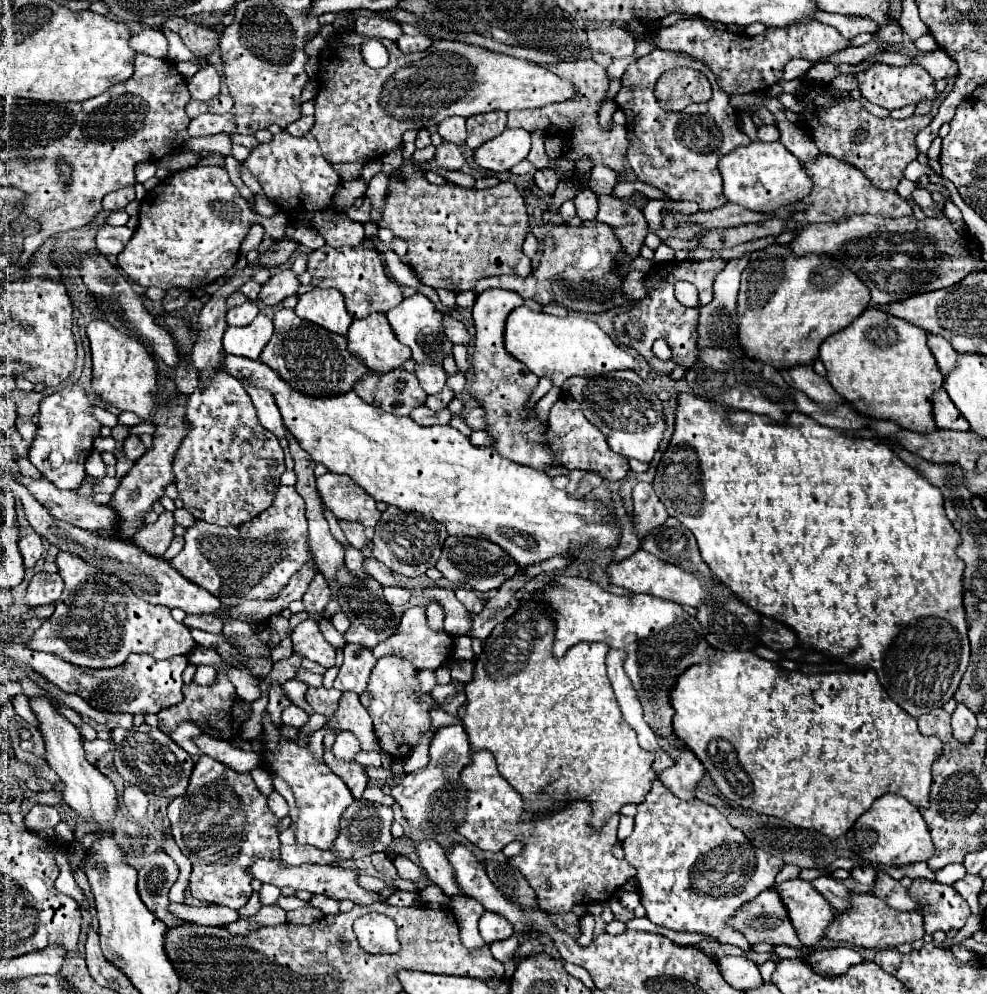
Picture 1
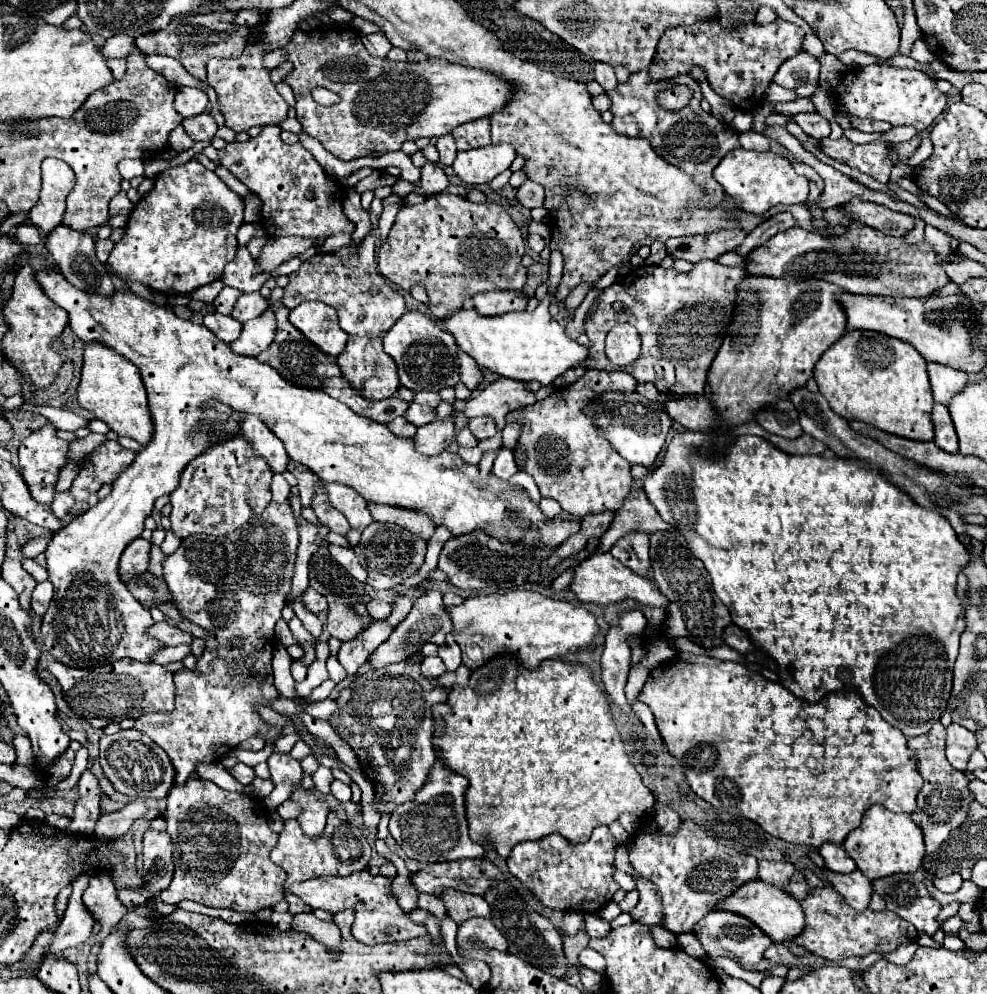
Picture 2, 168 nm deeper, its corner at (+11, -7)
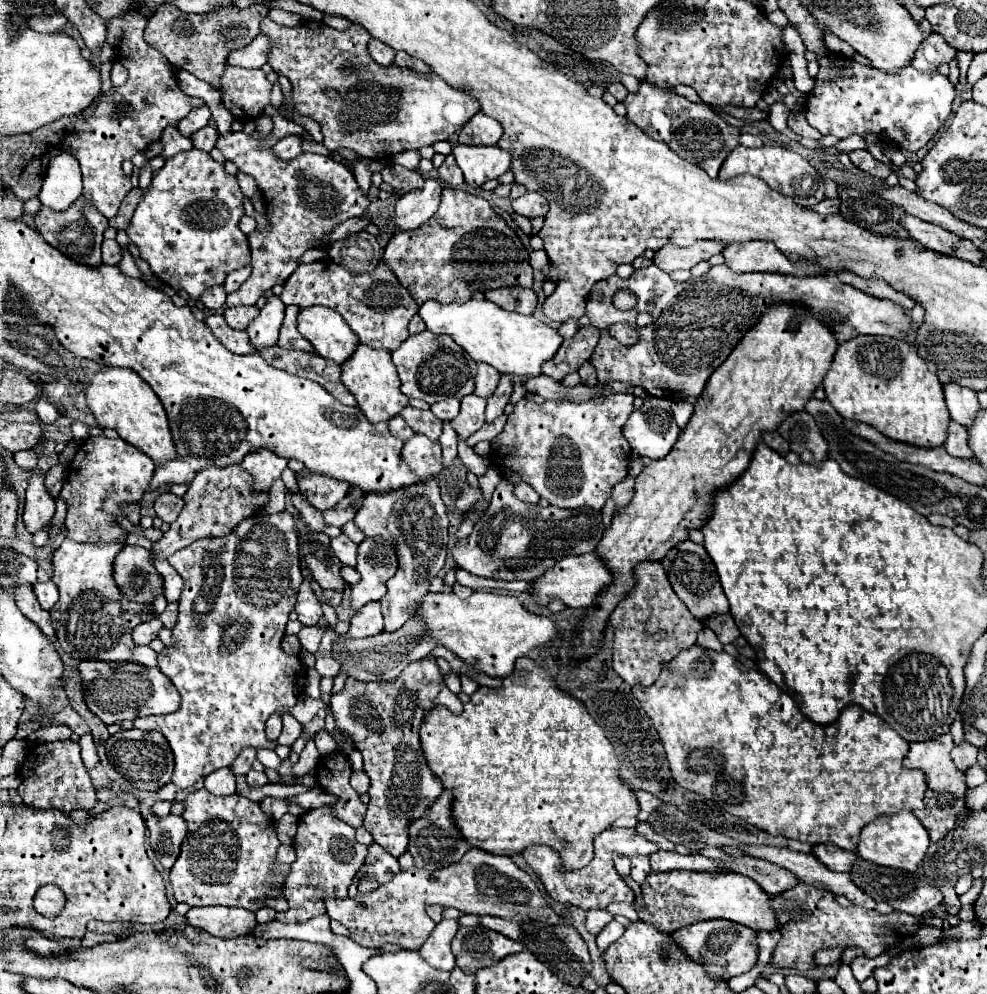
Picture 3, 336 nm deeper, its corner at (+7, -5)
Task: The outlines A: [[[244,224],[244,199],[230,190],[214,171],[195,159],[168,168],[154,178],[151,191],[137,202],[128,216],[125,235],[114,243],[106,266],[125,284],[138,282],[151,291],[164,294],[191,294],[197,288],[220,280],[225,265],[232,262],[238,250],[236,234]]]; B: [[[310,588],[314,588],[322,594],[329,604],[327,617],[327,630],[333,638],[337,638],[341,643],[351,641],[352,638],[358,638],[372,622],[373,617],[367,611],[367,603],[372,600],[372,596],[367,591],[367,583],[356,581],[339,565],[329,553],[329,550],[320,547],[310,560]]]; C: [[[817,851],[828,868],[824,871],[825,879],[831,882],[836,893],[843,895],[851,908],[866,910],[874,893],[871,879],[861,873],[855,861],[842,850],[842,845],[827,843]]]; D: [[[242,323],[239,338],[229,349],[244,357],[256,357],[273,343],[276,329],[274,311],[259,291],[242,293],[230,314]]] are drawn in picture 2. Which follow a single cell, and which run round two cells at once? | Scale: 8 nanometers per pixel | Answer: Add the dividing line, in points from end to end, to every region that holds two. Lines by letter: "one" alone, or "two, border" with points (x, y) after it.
A: one
B: one
C: two, border (828, 869), (837, 873), (850, 873), (858, 869)
D: two, border (270, 307), (256, 317), (242, 323)

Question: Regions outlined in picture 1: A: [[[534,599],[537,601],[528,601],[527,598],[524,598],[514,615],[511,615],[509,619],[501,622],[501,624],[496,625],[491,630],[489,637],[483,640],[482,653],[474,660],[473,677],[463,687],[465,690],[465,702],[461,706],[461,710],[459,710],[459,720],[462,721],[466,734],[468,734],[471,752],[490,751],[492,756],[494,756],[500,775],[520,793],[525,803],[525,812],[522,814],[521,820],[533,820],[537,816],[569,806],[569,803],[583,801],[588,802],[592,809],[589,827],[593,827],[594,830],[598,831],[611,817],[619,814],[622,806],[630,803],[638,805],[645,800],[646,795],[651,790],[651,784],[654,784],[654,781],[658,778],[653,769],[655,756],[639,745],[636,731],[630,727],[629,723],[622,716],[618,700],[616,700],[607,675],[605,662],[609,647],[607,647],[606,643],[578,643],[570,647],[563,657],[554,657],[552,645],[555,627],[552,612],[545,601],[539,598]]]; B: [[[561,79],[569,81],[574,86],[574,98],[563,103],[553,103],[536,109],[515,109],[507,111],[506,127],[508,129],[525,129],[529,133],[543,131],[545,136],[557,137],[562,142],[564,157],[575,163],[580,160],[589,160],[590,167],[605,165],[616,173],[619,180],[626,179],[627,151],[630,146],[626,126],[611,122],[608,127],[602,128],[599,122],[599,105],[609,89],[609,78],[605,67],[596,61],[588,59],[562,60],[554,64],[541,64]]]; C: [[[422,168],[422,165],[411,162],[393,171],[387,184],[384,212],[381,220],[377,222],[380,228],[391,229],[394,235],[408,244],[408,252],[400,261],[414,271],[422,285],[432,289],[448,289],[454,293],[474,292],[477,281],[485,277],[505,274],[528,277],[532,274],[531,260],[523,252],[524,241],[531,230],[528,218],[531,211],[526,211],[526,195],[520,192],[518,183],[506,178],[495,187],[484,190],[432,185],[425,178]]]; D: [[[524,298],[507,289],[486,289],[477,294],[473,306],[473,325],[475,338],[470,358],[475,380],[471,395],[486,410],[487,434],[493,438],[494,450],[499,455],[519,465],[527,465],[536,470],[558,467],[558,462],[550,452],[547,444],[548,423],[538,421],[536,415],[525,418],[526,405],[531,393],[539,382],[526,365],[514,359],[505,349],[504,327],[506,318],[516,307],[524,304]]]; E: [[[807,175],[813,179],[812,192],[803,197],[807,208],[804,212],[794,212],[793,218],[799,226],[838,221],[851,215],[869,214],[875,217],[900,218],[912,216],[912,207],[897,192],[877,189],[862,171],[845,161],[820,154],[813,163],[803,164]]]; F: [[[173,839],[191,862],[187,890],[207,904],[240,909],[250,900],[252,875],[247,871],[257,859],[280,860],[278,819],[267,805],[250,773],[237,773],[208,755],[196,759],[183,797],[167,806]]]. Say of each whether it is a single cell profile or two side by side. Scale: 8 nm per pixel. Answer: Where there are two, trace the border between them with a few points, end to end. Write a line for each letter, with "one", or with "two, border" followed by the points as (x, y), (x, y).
A: one
B: one
C: one
D: one
E: one
F: one

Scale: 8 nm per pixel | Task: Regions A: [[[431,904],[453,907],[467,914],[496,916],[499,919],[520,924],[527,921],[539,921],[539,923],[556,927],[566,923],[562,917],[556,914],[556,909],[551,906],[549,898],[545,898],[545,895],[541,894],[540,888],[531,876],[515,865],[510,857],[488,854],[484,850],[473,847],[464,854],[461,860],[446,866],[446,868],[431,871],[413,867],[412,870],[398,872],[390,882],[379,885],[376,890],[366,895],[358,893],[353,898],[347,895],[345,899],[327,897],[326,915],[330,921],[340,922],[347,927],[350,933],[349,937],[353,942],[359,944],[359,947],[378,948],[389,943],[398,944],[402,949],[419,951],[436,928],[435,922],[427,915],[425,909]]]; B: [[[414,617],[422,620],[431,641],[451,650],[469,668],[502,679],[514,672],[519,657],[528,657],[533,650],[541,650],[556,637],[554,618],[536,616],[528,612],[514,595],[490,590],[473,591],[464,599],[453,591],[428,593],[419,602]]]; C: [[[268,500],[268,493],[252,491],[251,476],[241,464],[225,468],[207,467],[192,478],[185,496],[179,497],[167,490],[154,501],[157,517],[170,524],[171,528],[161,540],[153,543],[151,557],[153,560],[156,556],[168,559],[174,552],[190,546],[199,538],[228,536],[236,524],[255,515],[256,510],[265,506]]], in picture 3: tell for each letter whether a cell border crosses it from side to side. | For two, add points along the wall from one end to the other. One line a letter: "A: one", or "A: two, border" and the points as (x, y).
A: one
B: one
C: two, border (182, 496), (183, 504), (171, 524)

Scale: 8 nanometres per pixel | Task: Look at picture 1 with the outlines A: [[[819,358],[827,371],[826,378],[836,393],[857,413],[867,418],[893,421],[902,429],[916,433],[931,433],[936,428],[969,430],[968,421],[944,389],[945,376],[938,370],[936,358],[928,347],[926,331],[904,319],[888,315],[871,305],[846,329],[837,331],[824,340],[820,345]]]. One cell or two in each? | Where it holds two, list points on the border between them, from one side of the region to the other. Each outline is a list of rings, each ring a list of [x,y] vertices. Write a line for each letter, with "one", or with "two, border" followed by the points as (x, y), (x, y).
A: two, border (942, 387), (932, 396), (932, 415), (937, 427)

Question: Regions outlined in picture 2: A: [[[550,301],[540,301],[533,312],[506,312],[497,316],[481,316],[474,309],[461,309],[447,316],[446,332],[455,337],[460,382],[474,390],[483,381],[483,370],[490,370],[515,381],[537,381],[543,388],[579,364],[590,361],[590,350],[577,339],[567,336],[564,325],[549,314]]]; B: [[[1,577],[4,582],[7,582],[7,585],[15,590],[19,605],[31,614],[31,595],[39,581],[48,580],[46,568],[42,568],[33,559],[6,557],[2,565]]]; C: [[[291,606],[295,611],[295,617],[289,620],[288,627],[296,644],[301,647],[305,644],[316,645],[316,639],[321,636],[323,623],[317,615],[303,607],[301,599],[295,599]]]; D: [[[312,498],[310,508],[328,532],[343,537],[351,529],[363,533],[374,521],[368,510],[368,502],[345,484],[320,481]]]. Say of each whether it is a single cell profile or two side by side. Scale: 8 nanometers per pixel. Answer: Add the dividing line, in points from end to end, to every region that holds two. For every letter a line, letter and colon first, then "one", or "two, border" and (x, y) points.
A: two, border (458, 349), (462, 349), (482, 370)
B: two, border (22, 559), (22, 567), (33, 578), (39, 580)
C: two, border (295, 617), (304, 628), (315, 639)
D: two, border (324, 483), (323, 492), (327, 500), (346, 519), (352, 528)

